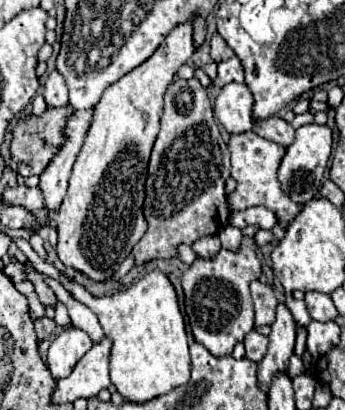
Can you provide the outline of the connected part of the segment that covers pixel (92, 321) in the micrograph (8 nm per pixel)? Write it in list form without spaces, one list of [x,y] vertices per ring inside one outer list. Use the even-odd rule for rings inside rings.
[[[47,278],[45,280],[47,282],[47,286],[51,288],[51,290],[55,290],[57,292],[57,296],[61,298],[61,302],[67,306],[67,310],[69,310],[69,316],[71,316],[71,320],[73,320],[73,324],[77,326],[77,328],[81,328],[81,330],[85,330],[89,336],[91,336],[91,340],[93,342],[101,342],[103,340],[103,328],[101,328],[101,324],[99,324],[99,320],[97,320],[97,316],[85,306],[85,304],[79,304],[79,302],[75,302],[65,290],[63,290],[63,286],[57,282],[57,280],[53,280],[53,278]]]

